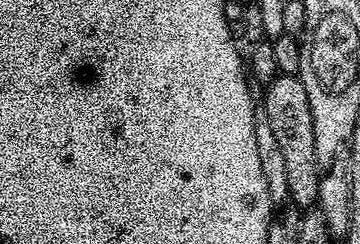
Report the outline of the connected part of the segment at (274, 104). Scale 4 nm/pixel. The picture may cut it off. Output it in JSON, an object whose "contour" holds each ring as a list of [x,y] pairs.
{"contour":[[[279,74],[266,87],[265,117],[273,128],[286,165],[289,197],[301,210],[314,207],[318,201],[319,170],[315,155],[315,132],[307,92],[298,75]]]}

